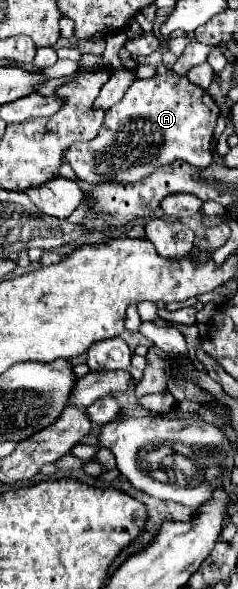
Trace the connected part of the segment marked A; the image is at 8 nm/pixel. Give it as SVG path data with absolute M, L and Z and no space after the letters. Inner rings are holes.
M168 70L168 74L138 78L124 98L106 112L100 134L90 142L74 144L64 160L86 184L134 184L178 160L202 170L212 162L210 138L218 116L214 98L184 74Z

